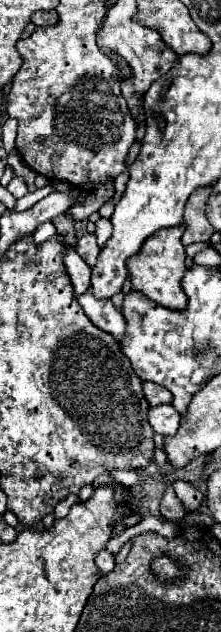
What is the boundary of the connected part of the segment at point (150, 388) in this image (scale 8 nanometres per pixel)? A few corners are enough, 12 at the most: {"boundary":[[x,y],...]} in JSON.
{"boundary":[[144,382],[150,406],[172,404],[172,394],[164,386]]}

